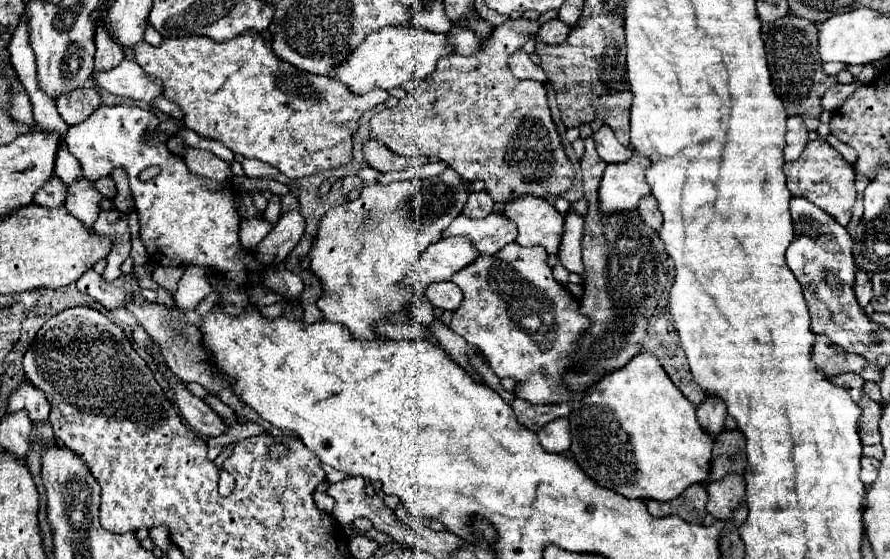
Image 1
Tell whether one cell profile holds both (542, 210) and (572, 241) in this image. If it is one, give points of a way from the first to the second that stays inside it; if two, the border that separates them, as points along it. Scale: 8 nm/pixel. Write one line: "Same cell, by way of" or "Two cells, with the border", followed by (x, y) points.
Two cells, with the border (556, 256), (557, 250), (559, 249), (561, 243), (561, 238), (563, 237), (565, 231), (565, 218)

